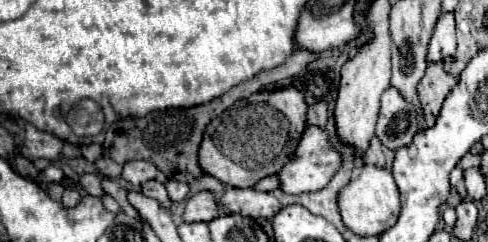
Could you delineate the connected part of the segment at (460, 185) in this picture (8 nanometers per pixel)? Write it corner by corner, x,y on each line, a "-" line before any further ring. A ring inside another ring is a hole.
456,166
456,168
452,170
452,174
450,174
450,184
452,184
452,188
458,190
458,194
460,194
462,198
466,198
466,188
464,188
464,178
462,178
462,174
464,174
464,170
462,170
460,166

